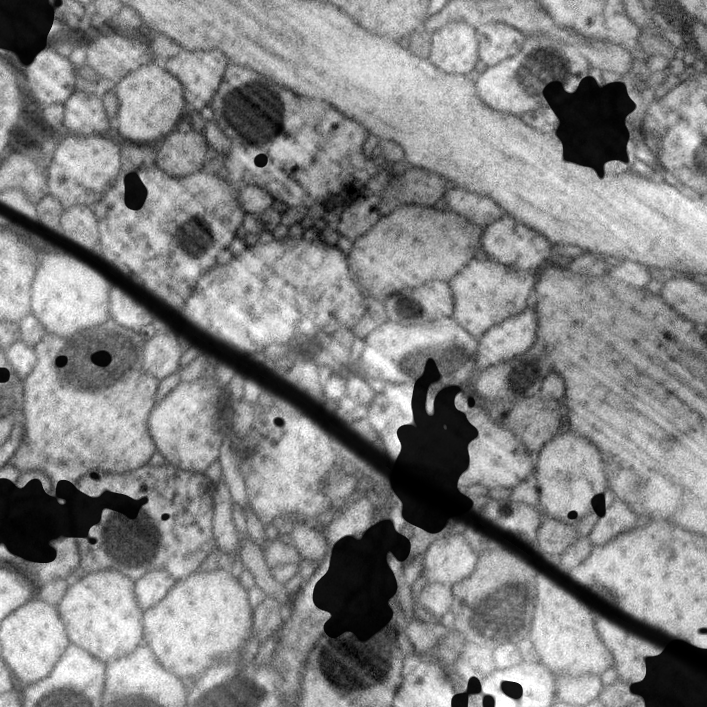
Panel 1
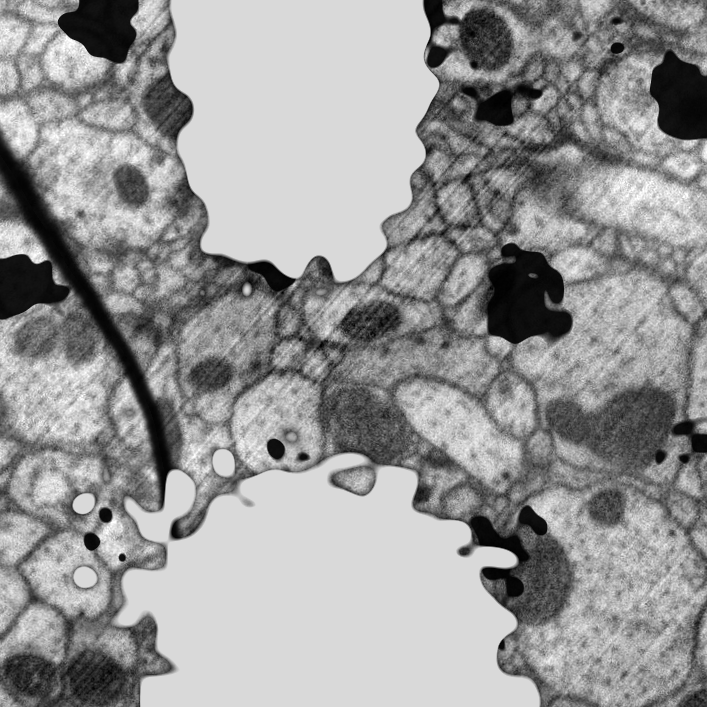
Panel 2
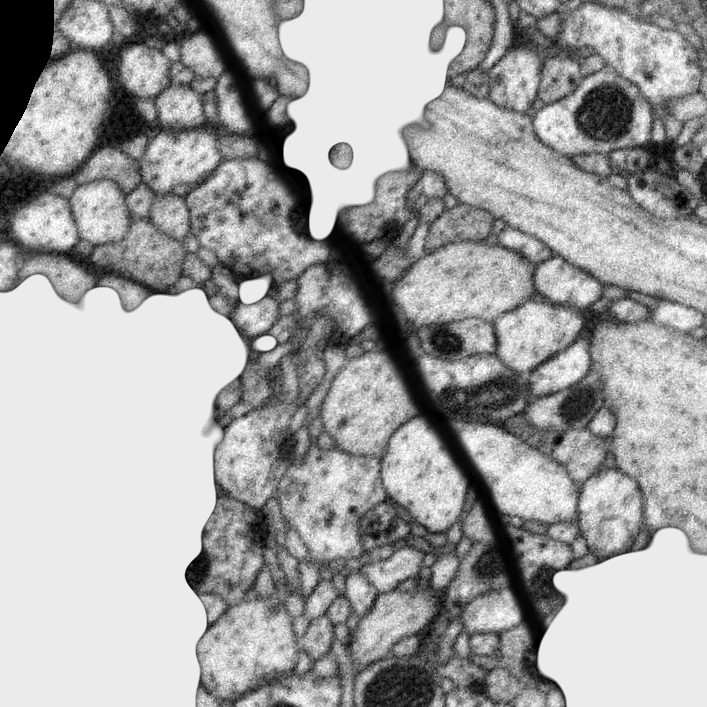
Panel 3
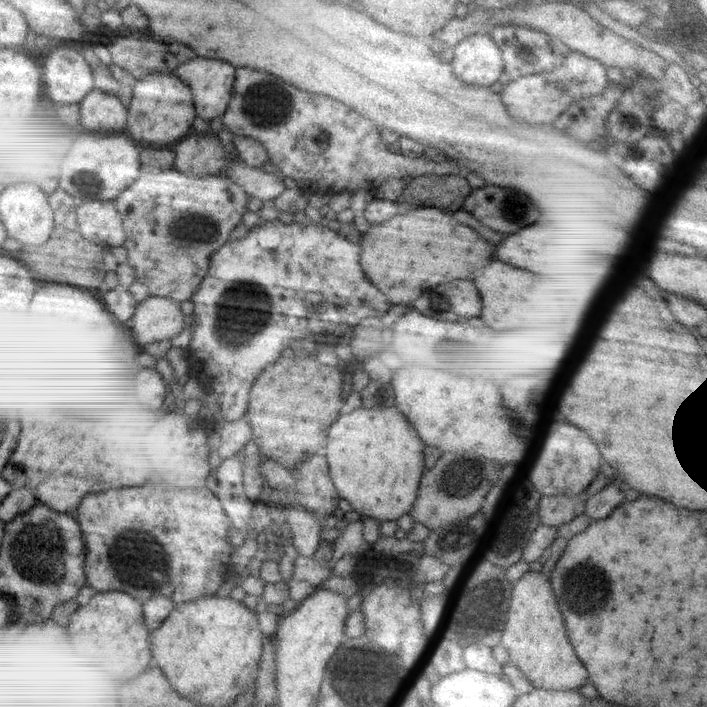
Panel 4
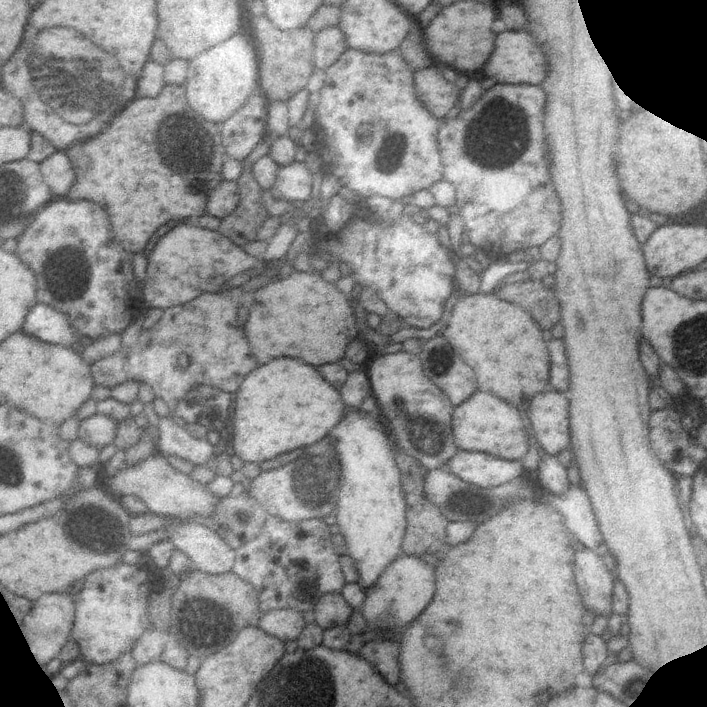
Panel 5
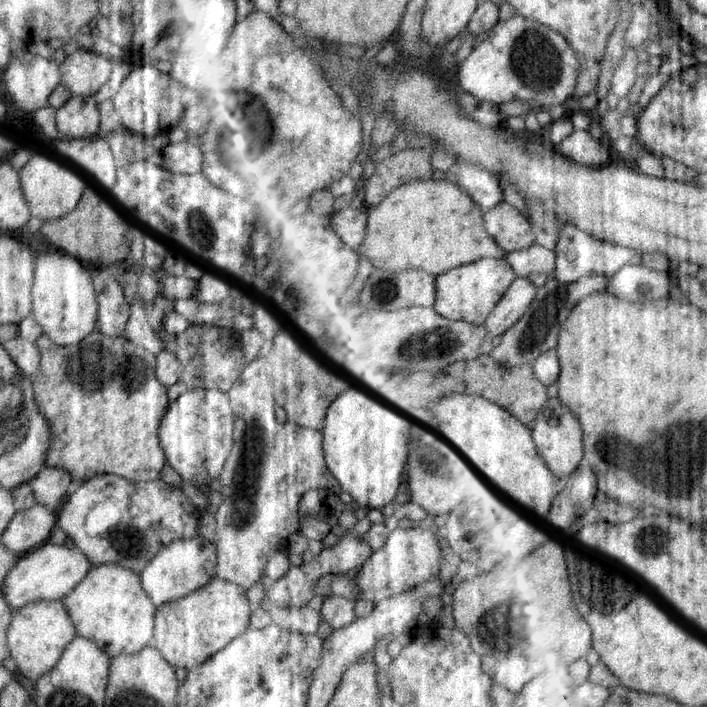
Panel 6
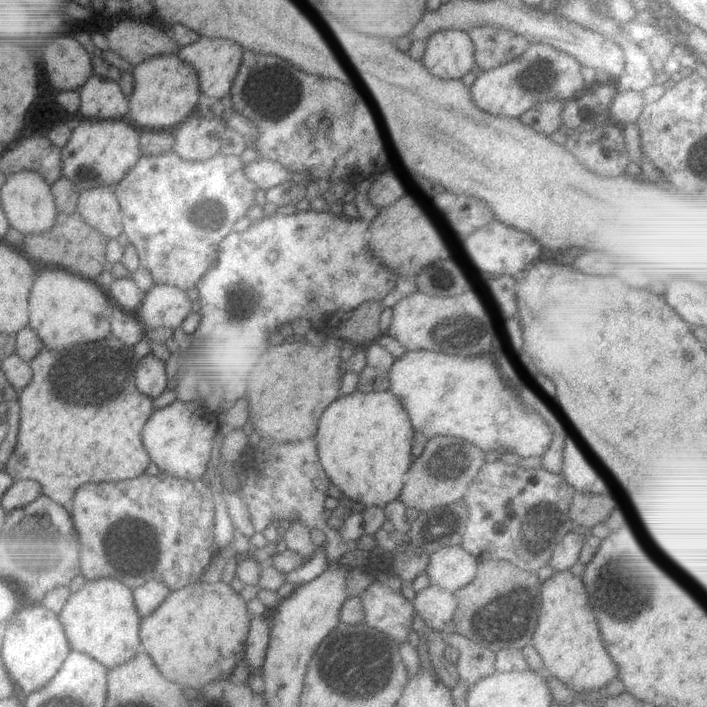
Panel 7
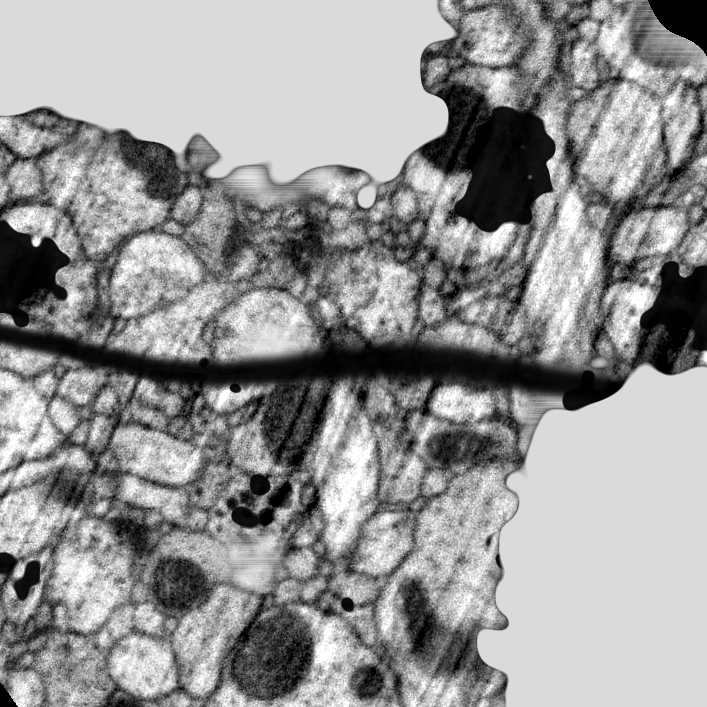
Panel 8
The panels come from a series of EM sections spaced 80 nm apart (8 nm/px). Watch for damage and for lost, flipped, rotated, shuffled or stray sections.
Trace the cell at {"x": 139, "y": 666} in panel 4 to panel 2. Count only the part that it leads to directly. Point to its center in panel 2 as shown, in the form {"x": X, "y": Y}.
{"x": 64, "y": 573}

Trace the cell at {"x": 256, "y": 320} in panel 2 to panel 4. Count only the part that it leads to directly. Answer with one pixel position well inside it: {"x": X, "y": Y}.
{"x": 294, "y": 400}

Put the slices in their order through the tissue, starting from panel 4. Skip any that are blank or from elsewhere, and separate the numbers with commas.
4, 7, 1, 3, 5, 8, 6, 2

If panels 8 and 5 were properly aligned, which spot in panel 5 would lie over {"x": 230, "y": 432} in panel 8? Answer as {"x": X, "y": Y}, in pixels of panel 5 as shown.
{"x": 258, "y": 477}

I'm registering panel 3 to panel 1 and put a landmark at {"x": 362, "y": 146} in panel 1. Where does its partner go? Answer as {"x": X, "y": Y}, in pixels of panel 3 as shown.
{"x": 411, "y": 184}

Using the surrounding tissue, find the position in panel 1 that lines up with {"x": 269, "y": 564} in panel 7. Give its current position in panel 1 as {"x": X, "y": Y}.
{"x": 273, "y": 554}

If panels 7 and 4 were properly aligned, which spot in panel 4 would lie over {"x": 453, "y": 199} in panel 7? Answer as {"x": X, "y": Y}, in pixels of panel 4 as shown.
{"x": 492, "y": 196}

